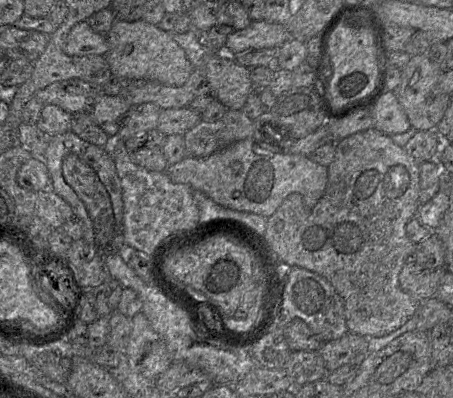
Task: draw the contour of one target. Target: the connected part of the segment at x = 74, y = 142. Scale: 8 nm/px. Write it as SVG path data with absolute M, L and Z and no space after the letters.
M72 130L49 136L42 158L50 174L50 189L73 209L84 223L84 237L104 259L125 253L122 186L110 148L102 148L81 139Z

